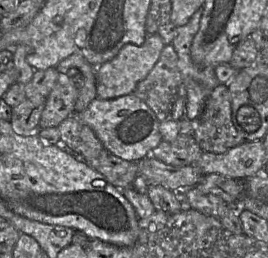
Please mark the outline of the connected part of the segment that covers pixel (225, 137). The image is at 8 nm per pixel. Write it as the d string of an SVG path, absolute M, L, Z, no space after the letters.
M218 84L210 91L202 114L195 121L194 132L203 152L222 154L245 142L233 125L226 85Z

